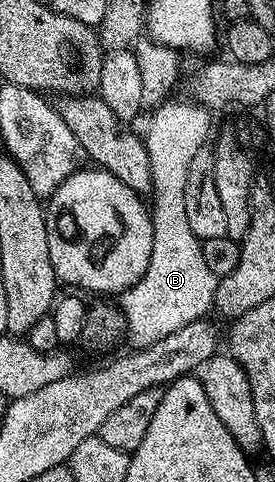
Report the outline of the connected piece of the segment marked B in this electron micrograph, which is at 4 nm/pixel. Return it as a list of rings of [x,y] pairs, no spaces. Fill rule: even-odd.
[[[168,100],[152,117],[148,120],[148,133],[143,133],[142,139],[146,146],[146,154],[150,158],[150,170],[152,171],[152,190],[150,200],[156,205],[151,205],[150,215],[152,217],[152,249],[150,250],[150,266],[146,266],[146,274],[142,274],[142,278],[138,278],[138,282],[134,282],[134,286],[130,286],[125,292],[119,293],[118,303],[128,327],[126,329],[127,339],[133,340],[136,348],[149,348],[154,342],[162,342],[162,338],[170,338],[170,334],[174,334],[174,330],[182,330],[182,326],[190,326],[190,322],[205,319],[213,311],[216,302],[216,286],[218,278],[214,274],[210,274],[206,261],[202,259],[202,242],[194,234],[194,230],[190,230],[190,222],[186,218],[186,170],[190,170],[190,162],[194,159],[194,154],[198,154],[200,148],[205,147],[209,143],[208,131],[212,128],[213,113],[209,111],[203,103],[196,100]]]

